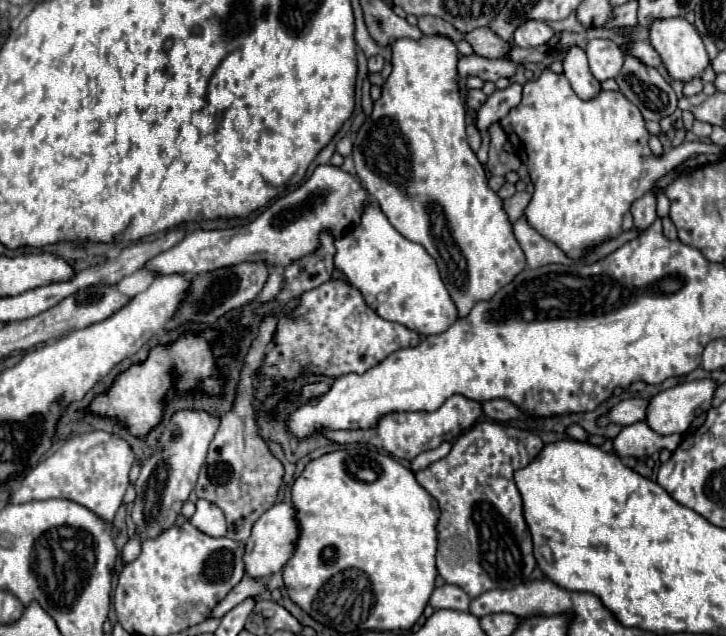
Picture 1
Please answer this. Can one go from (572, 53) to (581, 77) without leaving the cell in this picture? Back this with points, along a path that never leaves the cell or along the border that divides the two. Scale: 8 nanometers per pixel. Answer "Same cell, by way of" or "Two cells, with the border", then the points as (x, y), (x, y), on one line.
Same cell, by way of (584, 76)

